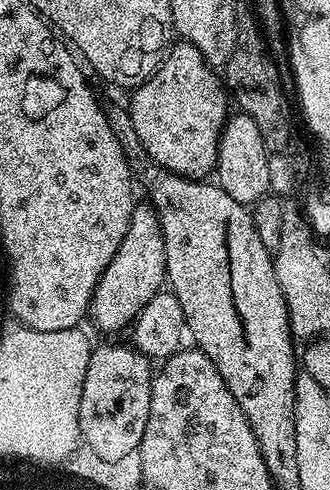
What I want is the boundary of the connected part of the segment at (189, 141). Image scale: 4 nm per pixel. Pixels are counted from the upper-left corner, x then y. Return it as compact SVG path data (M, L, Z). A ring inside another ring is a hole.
M178 42L179 44L172 43L169 51L166 53L165 59L160 64L159 69L145 81L144 84L139 85L130 93L131 104L129 103L129 111L131 113L131 121L133 122L133 130L137 130L137 138L141 142L141 146L147 151L147 157L155 164L160 164L167 172L175 172L178 176L190 176L192 178L203 178L214 169L215 159L219 153L219 139L223 133L223 125L229 119L229 111L227 112L227 100L229 104L229 92L225 87L224 81L221 79L214 67L208 64L206 58L201 54L201 50L197 50L197 46L188 44L186 42Z

